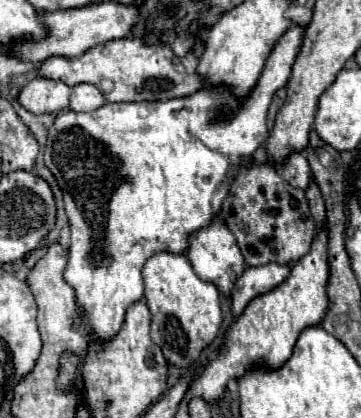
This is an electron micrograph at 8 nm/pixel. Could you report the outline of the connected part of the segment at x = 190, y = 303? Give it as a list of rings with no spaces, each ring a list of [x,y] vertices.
[[[158,252],[156,256],[152,256],[142,270],[144,276],[144,298],[148,302],[148,308],[152,312],[152,324],[150,324],[150,332],[152,332],[152,340],[162,348],[164,356],[168,358],[168,362],[176,364],[178,368],[188,368],[192,366],[200,352],[214,342],[214,338],[218,336],[220,324],[222,324],[222,308],[220,308],[220,292],[214,284],[210,282],[202,282],[196,274],[194,268],[188,260],[186,254],[172,254],[172,252]]]

